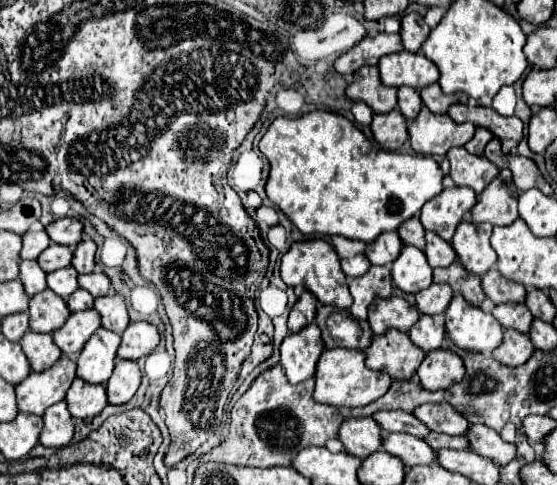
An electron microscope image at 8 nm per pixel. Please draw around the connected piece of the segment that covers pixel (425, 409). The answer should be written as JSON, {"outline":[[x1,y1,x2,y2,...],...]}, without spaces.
{"outline":[[425,403,415,407,413,415,423,421,431,431,445,435,465,435,469,429,467,419,461,413,455,413,447,403]]}

